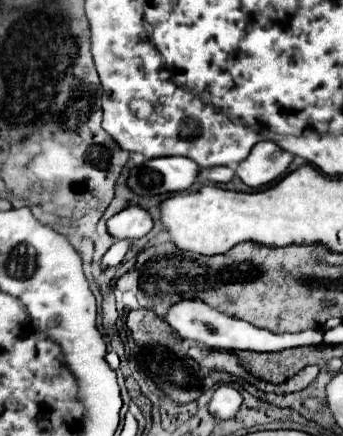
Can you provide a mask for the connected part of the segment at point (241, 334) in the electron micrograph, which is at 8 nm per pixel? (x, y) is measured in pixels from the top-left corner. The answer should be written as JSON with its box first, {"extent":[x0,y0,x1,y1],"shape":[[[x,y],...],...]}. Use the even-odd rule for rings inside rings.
{"extent":[164,301,323,353],"shape":[[[180,301],[180,303],[172,305],[170,313],[164,319],[184,339],[192,339],[192,341],[202,343],[204,347],[220,349],[220,351],[240,351],[240,349],[246,349],[246,351],[274,353],[274,351],[284,351],[284,349],[292,349],[292,347],[318,346],[323,342],[323,327],[320,329],[306,329],[306,331],[300,331],[300,333],[294,333],[294,335],[292,333],[276,335],[276,333],[258,329],[258,327],[250,325],[248,321],[234,319],[234,317],[228,317],[224,313],[218,313],[216,309],[204,305],[202,301]]]}

